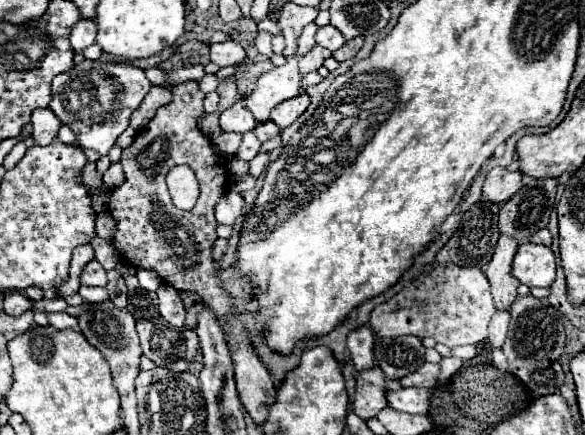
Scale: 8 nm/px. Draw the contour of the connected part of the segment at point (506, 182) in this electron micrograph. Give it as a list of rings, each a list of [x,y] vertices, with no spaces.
[[[492,168],[484,180],[484,198],[494,204],[504,204],[522,188],[522,174],[506,168]]]

